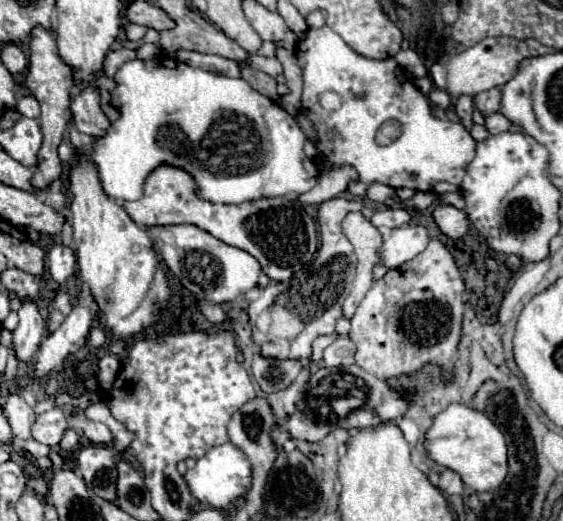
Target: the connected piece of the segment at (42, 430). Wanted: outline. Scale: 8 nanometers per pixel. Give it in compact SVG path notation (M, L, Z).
M55 405L51 411L37 415L37 421L31 427L31 435L35 441L57 449L65 429L67 429L67 419L65 419L61 407Z

